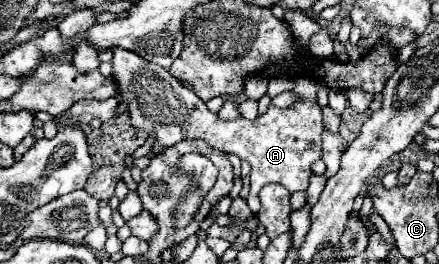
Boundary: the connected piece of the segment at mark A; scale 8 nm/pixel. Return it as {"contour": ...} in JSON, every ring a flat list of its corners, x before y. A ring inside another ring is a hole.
{"contour":[[114,47,112,53,112,77,118,87,118,101,122,105,126,103,130,127,154,135,154,153,184,139,204,139,208,145,218,147,224,153,236,153,242,161,252,165,248,207,254,213,260,211,258,193,268,183,278,183,290,193,304,191,308,187,308,177,312,173,310,165,322,155,322,109,317,103,316,80,313,77,299,76,295,79,303,82,303,89,298,89,298,95,307,97,308,94,308,99,302,98,302,101,296,101,284,109,270,105,268,111,256,119,238,117,234,121,224,121,212,113,202,99,196,99,192,89,174,79,168,69,156,63,148,63,136,53,120,47],[309,89,312,89,312,96]]}

